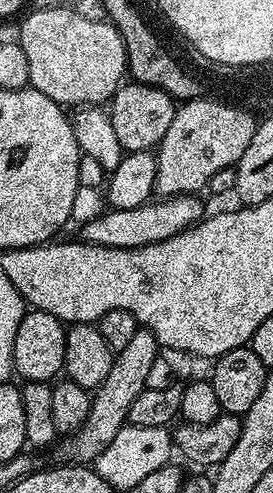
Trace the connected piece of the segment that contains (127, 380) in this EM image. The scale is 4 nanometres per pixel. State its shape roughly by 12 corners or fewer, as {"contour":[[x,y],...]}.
{"contour":[[139,329],[93,392],[88,420],[61,440],[74,465],[90,463],[127,424],[160,357]]}

